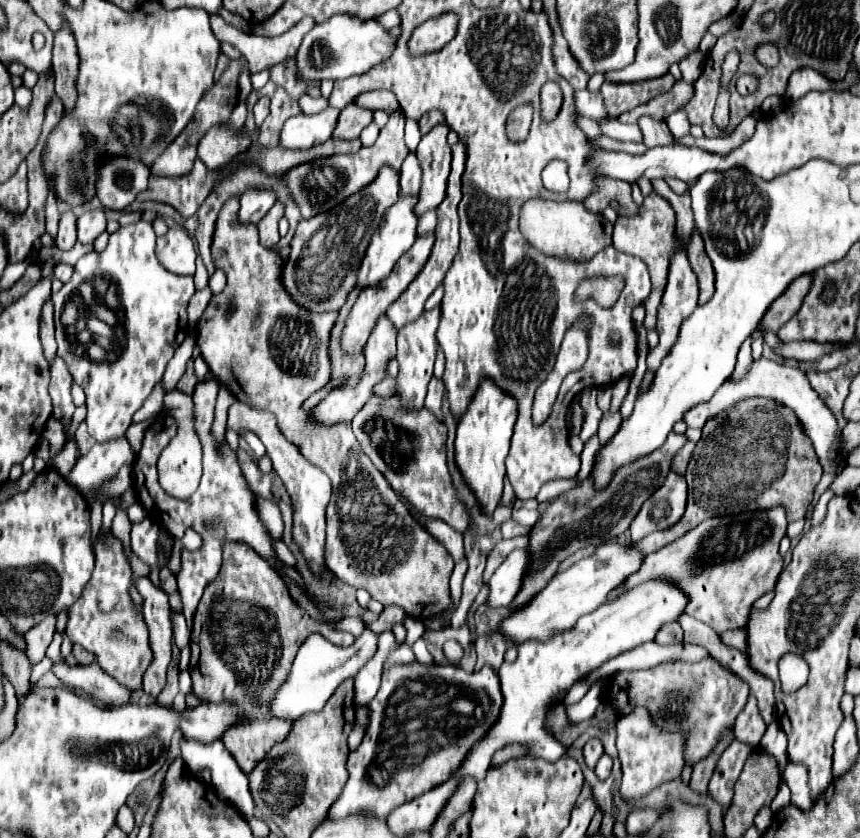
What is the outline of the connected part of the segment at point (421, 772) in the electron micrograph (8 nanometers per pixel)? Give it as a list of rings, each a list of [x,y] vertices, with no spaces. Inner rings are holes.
[[[413,662],[407,666],[385,668],[381,688],[367,708],[369,720],[363,742],[355,752],[349,754],[349,780],[337,802],[331,806],[329,818],[345,818],[355,812],[367,812],[385,820],[393,808],[429,792],[429,788],[437,788],[437,784],[443,784],[443,780],[449,780],[449,776],[461,768],[467,752],[473,750],[473,744],[481,742],[489,728],[493,728],[497,722],[501,710],[501,688],[493,668],[467,674],[453,666],[425,666]]]

